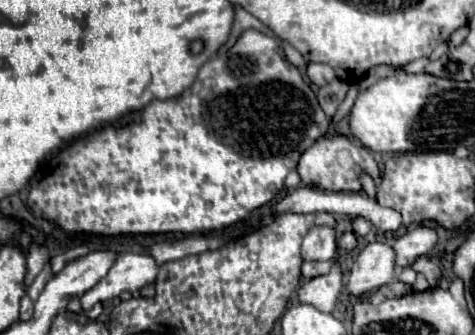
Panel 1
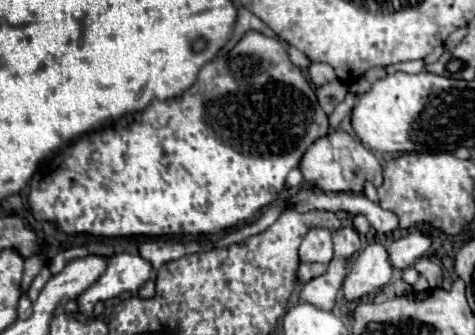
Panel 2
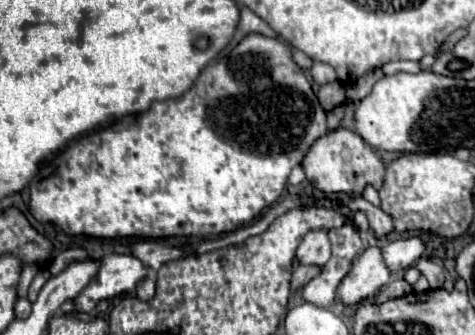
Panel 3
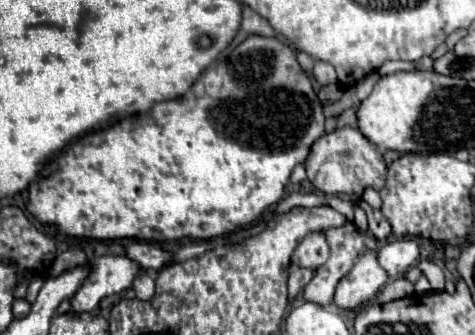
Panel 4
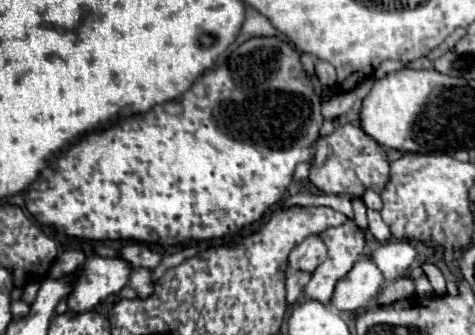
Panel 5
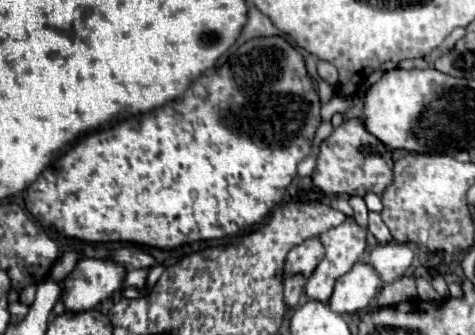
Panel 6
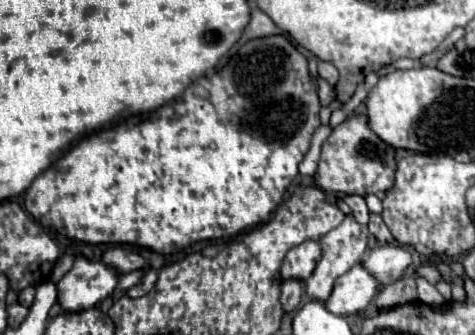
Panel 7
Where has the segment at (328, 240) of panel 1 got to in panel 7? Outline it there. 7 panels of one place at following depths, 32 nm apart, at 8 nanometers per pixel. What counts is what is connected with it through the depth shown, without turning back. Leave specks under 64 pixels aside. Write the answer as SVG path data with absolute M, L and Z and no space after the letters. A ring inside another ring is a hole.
M306 240L300 246L288 250L280 266L282 280L308 280L312 270L320 260L320 244L316 240Z

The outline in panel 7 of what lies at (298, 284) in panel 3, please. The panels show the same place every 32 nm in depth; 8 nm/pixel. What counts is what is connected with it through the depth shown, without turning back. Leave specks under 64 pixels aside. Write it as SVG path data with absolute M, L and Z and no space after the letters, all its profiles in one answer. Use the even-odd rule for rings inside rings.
M288 280L282 284L282 294L280 294L280 304L282 304L282 310L284 312L294 312L298 302L300 302L300 282L298 280Z

